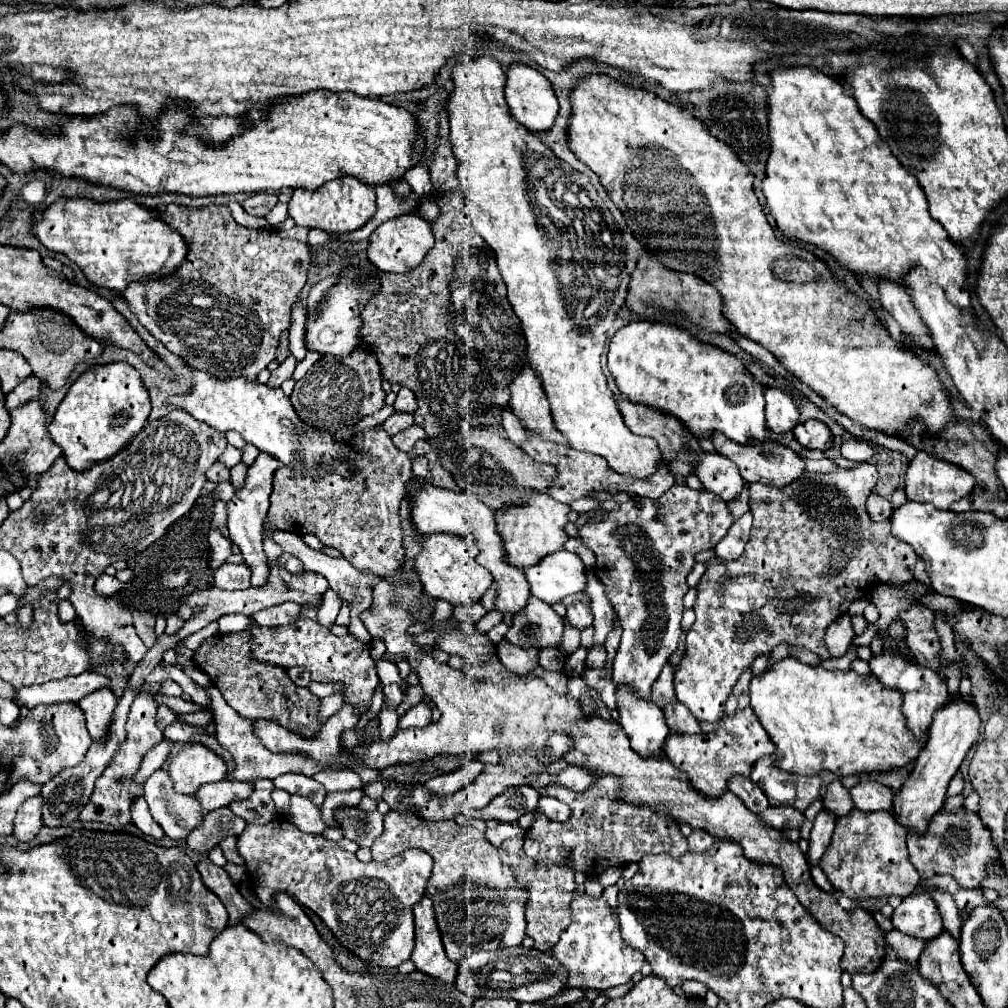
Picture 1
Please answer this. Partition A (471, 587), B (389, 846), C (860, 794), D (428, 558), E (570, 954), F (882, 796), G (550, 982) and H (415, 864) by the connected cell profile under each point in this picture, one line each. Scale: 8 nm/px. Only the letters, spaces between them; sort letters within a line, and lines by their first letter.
A D
B
C F
E
G
H

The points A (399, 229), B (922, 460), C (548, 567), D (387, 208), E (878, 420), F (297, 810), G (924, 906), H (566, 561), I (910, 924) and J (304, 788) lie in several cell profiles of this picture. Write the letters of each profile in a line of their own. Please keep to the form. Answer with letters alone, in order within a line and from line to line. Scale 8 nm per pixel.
A
B
C H
D
E
F
G I
J

